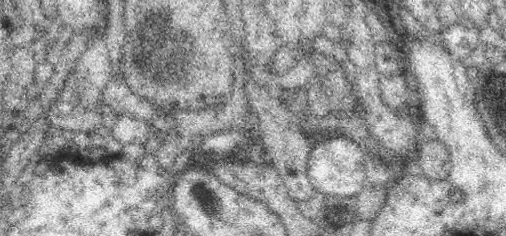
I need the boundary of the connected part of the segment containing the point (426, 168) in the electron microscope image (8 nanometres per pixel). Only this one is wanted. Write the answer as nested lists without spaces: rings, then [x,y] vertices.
[[[437,138],[433,141],[421,140],[416,162],[419,164],[423,176],[429,180],[443,182],[449,176],[450,157]]]

